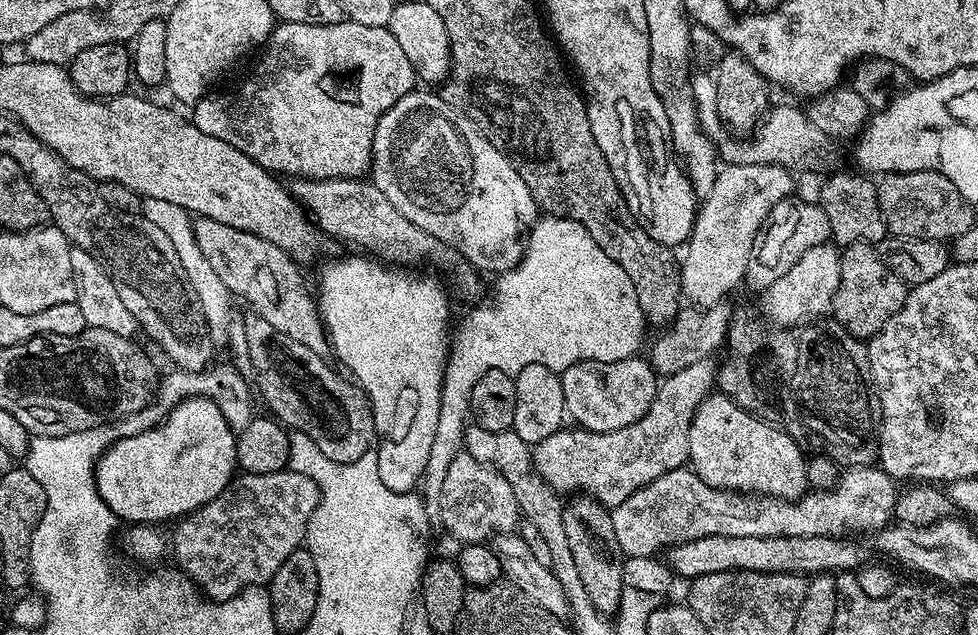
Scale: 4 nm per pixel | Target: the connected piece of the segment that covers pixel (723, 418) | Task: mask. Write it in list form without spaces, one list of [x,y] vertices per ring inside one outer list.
[[[709,394],[690,422],[688,464],[693,472],[715,488],[796,500],[809,491],[806,452],[783,428],[750,414],[729,396]]]

